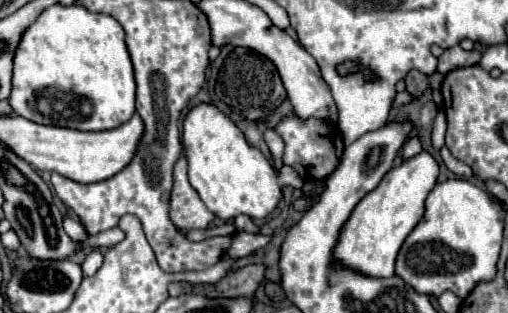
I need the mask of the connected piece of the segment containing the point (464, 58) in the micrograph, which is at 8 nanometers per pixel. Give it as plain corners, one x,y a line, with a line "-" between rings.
454,45
450,49
444,49
444,53
440,55
440,63
438,63
438,71
442,75
446,75
452,69
458,67
468,67
468,65
478,65
482,57
480,49
472,49
472,51
464,51
460,45

